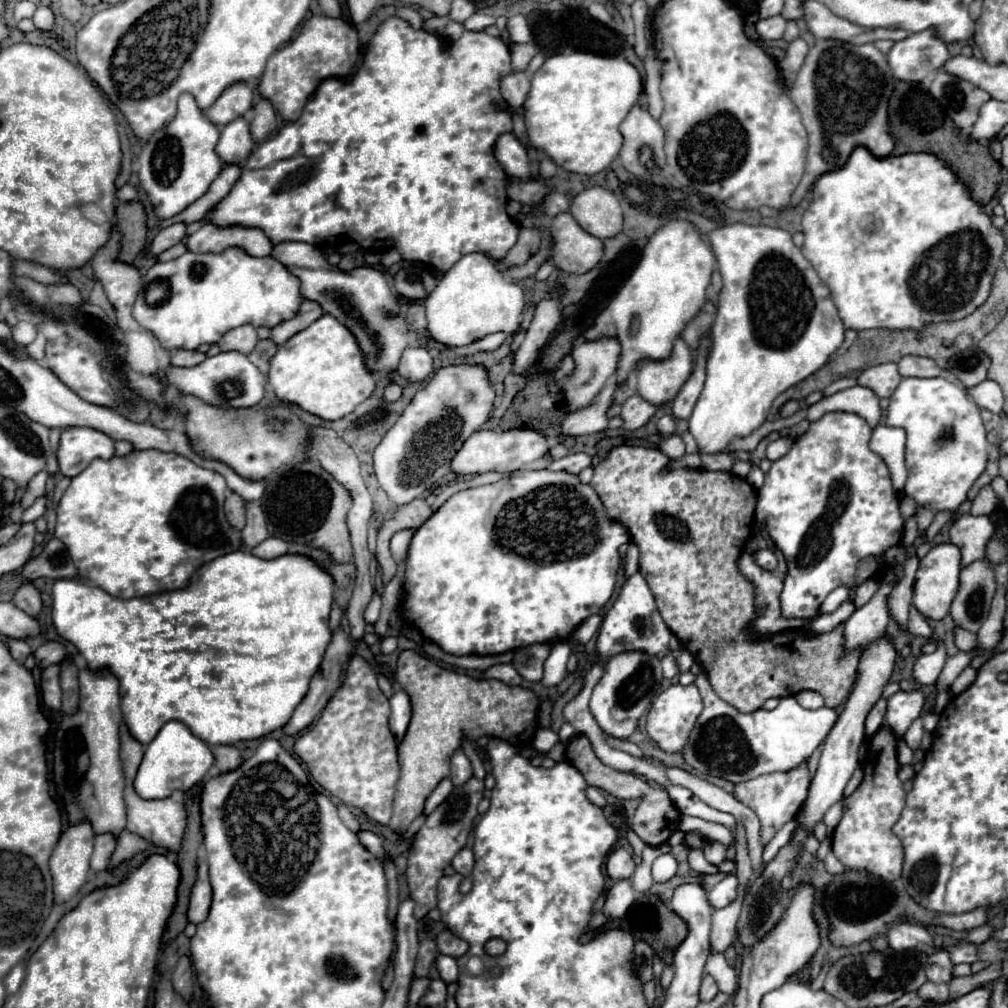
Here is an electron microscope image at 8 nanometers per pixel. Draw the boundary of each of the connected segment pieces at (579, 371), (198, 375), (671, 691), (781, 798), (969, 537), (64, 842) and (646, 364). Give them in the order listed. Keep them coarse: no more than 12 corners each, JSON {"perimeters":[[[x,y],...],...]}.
{"perimeters":[[[575,341],[563,379],[569,413],[593,403],[615,373],[619,341]],[[237,351],[165,379],[209,405],[251,407],[267,377]],[[671,685],[647,713],[649,737],[681,753],[701,715],[695,685]],[[807,761],[735,783],[755,811],[761,841],[797,815],[809,789]],[[961,515],[949,539],[961,563],[985,559],[995,525],[987,515]],[[67,827],[49,859],[55,903],[79,893],[89,873],[93,829]],[[683,339],[665,361],[637,365],[639,395],[655,407],[675,399],[693,373]]]}

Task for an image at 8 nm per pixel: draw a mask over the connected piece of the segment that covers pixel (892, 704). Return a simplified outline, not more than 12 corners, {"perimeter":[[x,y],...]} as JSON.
{"perimeter":[[920,690],[888,699],[885,723],[905,733],[920,716],[926,697]]}

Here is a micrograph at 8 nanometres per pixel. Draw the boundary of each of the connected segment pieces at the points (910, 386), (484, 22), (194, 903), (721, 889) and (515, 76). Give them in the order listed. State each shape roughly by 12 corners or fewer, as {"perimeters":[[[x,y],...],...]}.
{"perimeters":[[[905,377],[905,495],[955,511],[987,465],[979,407],[945,377]],[[473,15],[463,23],[467,31],[483,31],[495,25],[495,17]],[[197,861],[197,881],[191,889],[187,917],[201,923],[211,905],[207,861]],[[737,877],[717,883],[707,901],[713,909],[729,905],[737,895]],[[527,71],[501,77],[501,97],[523,113],[529,93]]]}

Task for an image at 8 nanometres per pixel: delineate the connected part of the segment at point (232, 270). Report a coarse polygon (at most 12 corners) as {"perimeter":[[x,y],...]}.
{"perimeter":[[183,253],[135,303],[165,349],[197,349],[239,325],[275,327],[303,303],[273,257]]}

